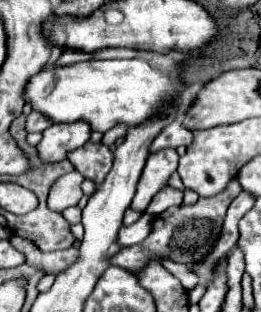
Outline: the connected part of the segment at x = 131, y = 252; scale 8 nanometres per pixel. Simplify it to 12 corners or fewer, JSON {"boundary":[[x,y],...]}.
{"boundary":[[241,186],[155,216],[143,242],[111,264],[193,264],[209,254]]}

